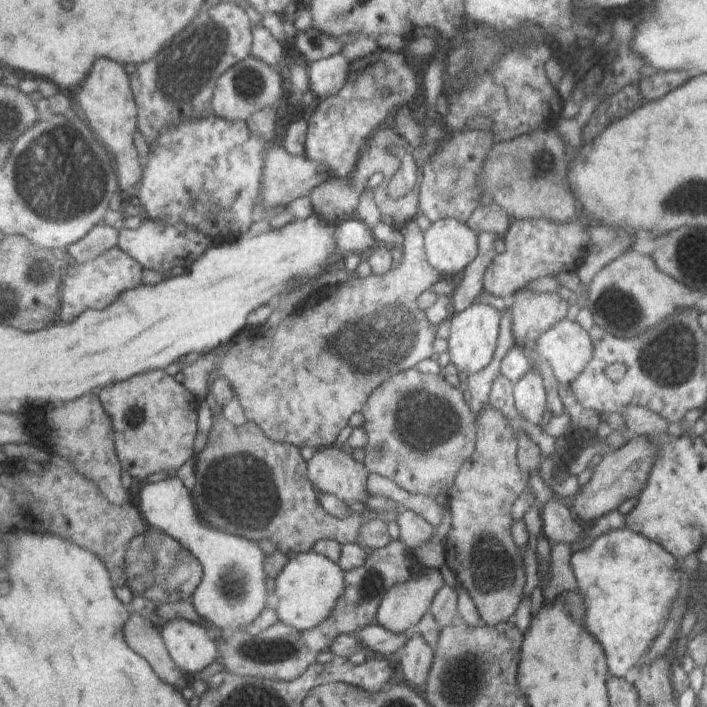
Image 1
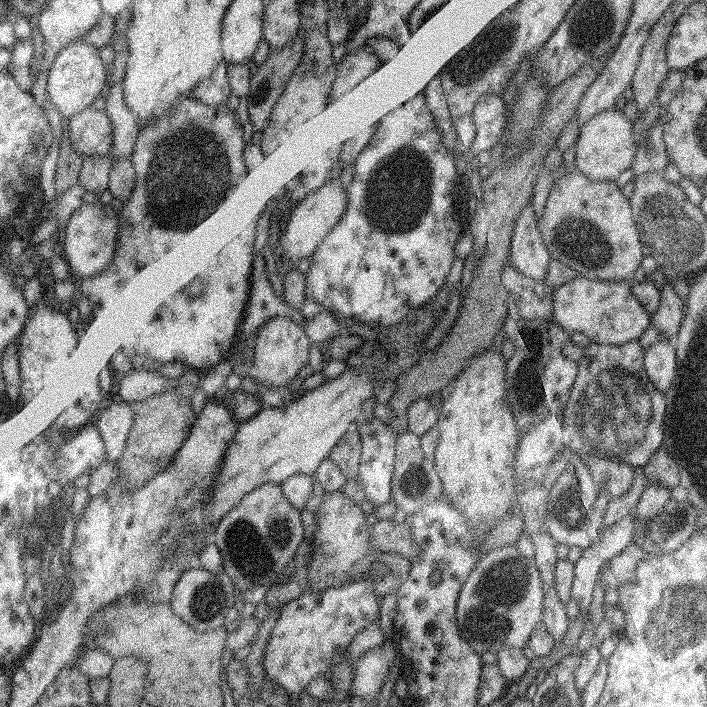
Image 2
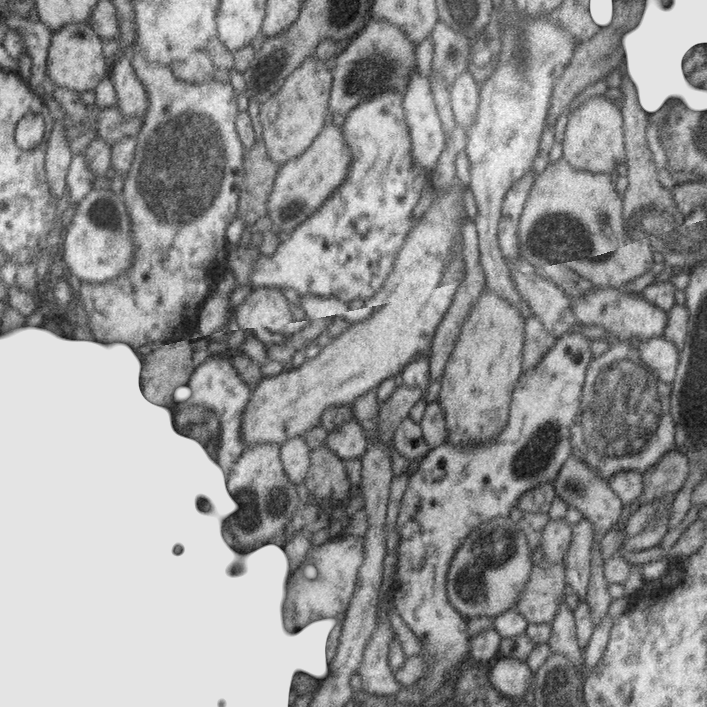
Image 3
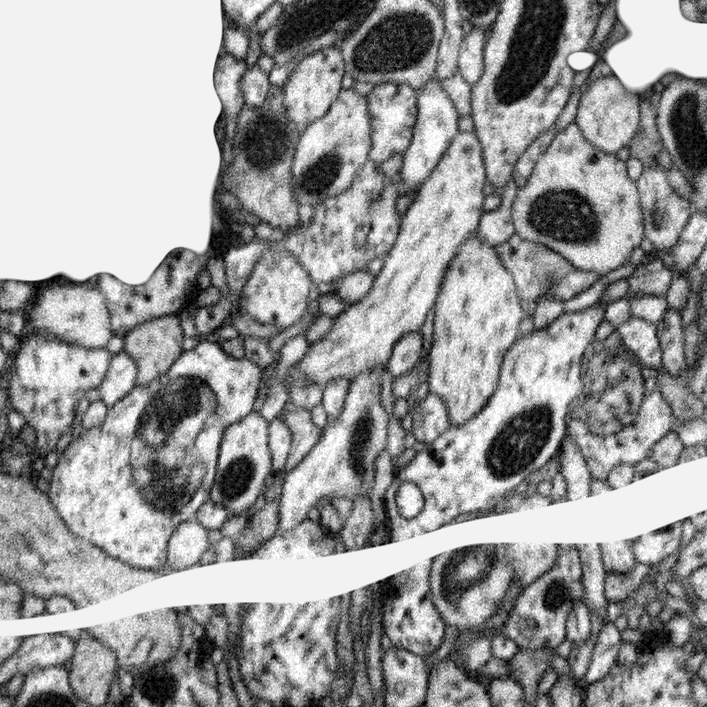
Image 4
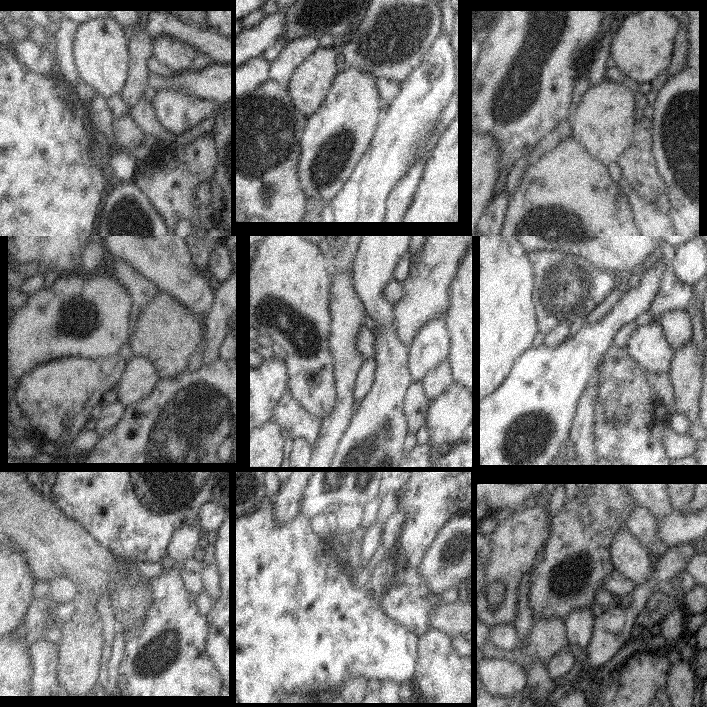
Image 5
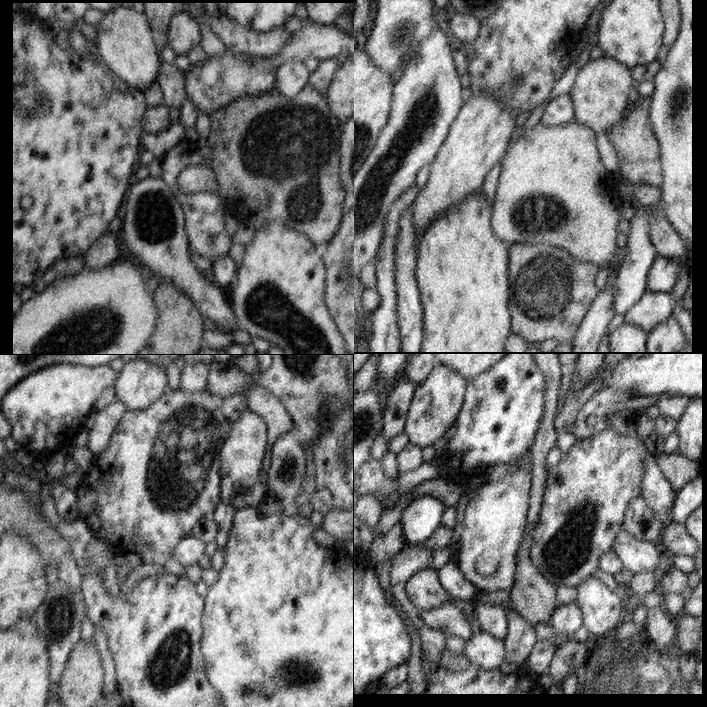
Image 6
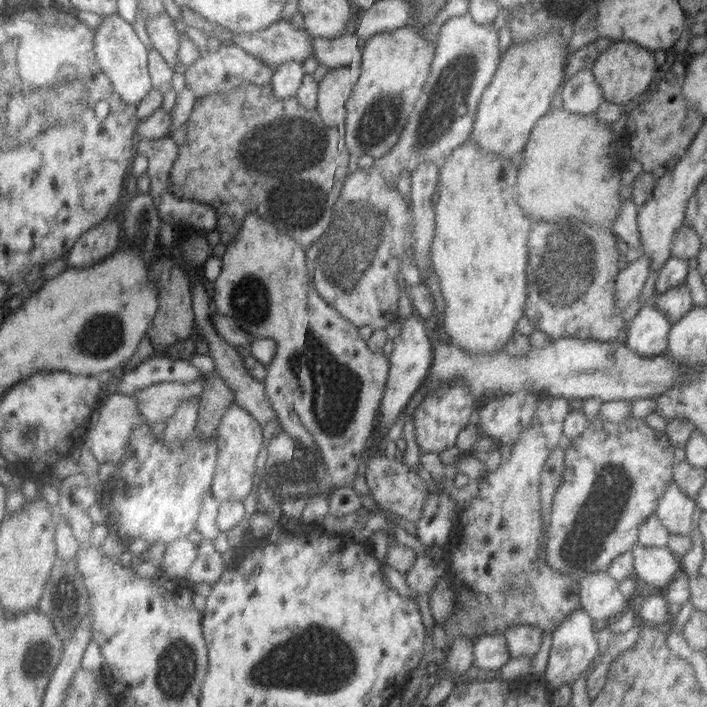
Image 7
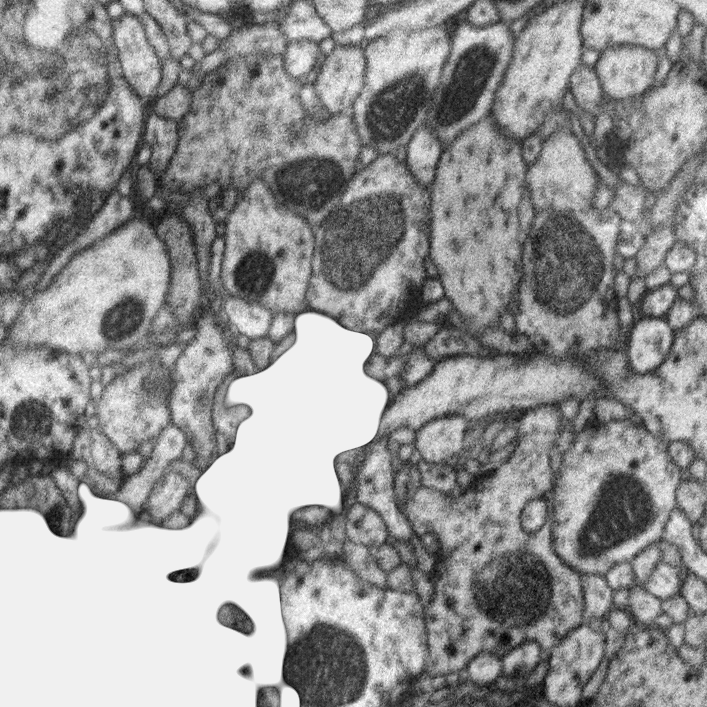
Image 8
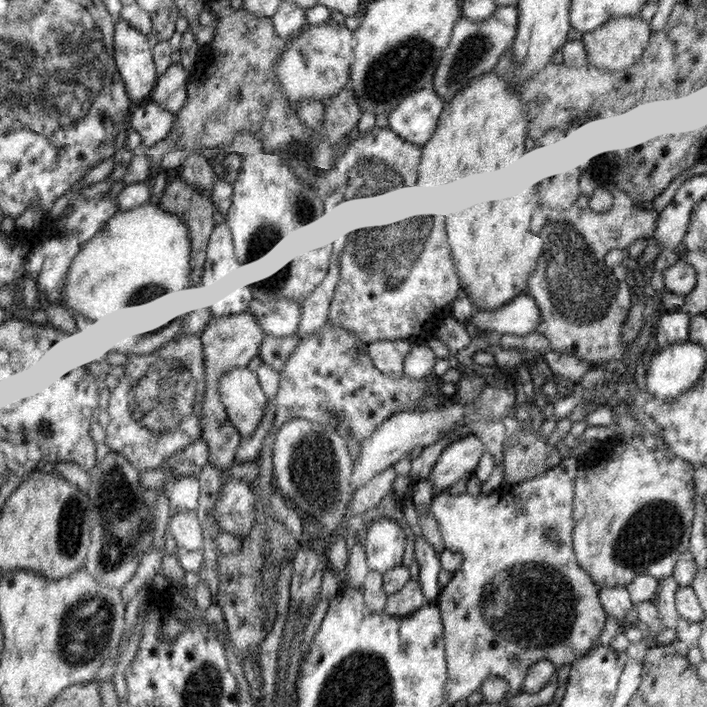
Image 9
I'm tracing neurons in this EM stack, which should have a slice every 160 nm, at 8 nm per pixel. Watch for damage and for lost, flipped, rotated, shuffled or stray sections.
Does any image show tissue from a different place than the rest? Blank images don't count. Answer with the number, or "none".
1

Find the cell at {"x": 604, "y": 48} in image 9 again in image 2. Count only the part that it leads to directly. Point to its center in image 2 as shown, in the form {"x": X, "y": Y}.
{"x": 605, "y": 148}

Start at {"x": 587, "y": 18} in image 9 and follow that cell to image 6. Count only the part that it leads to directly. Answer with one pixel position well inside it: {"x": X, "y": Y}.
{"x": 632, "y": 27}

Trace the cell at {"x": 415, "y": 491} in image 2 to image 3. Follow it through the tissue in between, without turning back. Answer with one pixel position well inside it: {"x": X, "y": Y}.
{"x": 407, "y": 439}

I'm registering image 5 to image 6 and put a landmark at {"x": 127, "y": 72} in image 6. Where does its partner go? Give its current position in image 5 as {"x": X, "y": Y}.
{"x": 109, "y": 80}

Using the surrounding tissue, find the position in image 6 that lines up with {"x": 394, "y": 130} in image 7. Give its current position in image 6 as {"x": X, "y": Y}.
{"x": 375, "y": 140}

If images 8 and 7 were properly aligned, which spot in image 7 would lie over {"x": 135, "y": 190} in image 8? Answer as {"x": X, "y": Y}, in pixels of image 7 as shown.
{"x": 132, "y": 202}

